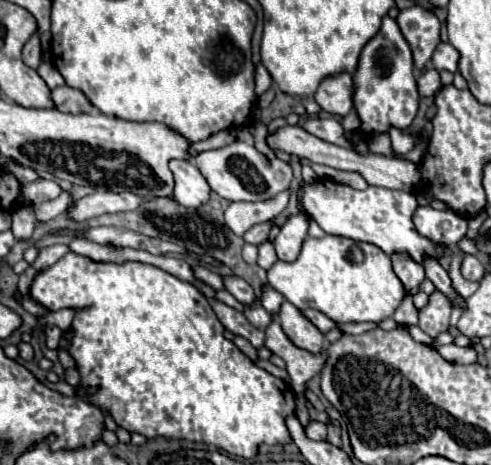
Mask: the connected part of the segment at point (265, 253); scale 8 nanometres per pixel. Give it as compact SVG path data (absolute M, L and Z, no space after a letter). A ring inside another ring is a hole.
M267 239L259 245L259 259L257 259L257 265L273 265L277 261L277 255L275 255L275 249L273 249L273 243Z

